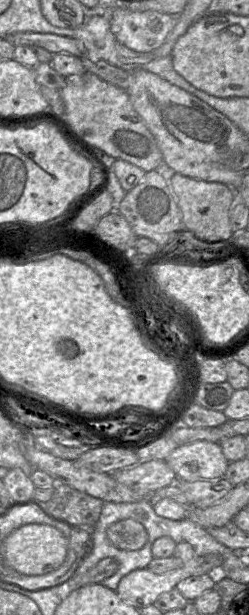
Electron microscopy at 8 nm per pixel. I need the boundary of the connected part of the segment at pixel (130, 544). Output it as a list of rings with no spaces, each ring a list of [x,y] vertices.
[[[122,519],[108,528],[110,542],[121,550],[139,550],[148,541],[145,527],[134,519]]]

